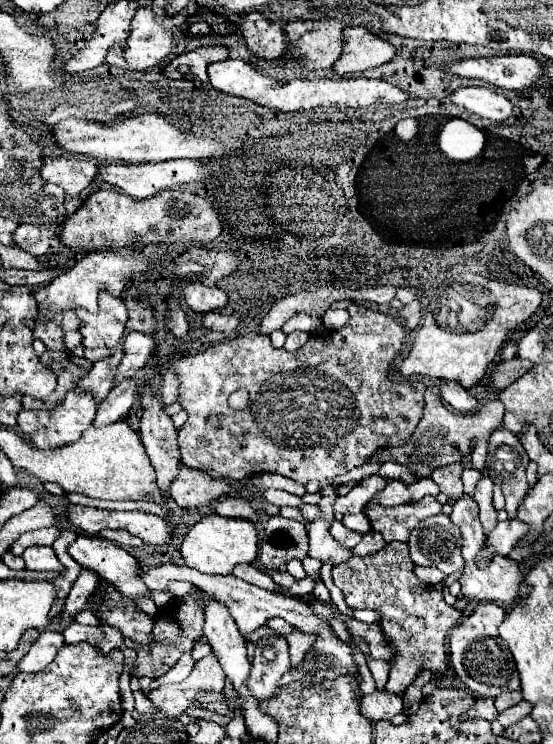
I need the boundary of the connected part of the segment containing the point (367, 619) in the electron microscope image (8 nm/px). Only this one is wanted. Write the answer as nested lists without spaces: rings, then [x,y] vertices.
[[[353,609],[353,617],[354,619],[357,619],[365,623],[375,623],[380,620],[381,615],[377,611],[373,611],[373,610]]]

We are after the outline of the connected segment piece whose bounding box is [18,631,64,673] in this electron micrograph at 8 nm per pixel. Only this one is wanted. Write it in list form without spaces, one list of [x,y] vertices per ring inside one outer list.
[[[58,631],[40,633],[38,641],[32,645],[28,655],[24,655],[24,659],[18,663],[18,671],[28,671],[28,673],[40,671],[40,667],[46,667],[48,663],[54,661],[54,657],[62,645],[64,645],[62,633],[58,633]]]

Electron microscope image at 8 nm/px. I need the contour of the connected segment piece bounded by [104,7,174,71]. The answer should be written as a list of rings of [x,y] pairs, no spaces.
[[[140,7],[134,13],[126,47],[120,49],[118,45],[112,45],[104,63],[130,71],[146,71],[160,65],[172,51],[172,45],[172,33],[154,19],[152,9]]]

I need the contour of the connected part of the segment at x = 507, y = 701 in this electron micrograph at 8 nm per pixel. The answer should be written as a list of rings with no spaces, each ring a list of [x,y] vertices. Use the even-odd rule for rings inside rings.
[[[510,691],[510,693],[502,693],[502,695],[498,695],[498,697],[494,699],[494,703],[496,703],[496,709],[502,711],[502,709],[508,709],[508,707],[516,705],[520,699],[522,699],[520,691]]]

